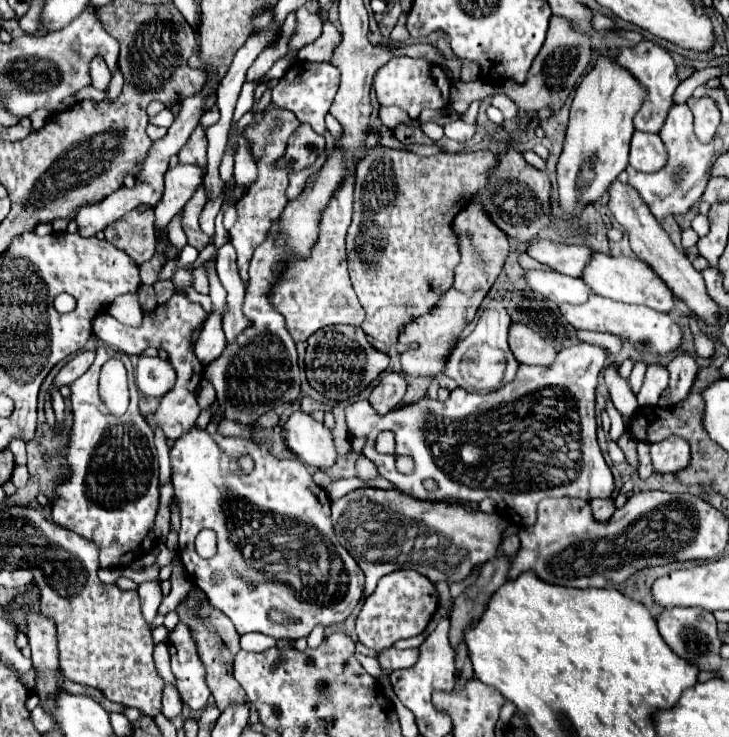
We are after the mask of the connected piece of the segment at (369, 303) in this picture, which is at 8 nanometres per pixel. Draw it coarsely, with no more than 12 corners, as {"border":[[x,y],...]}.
{"border":[[492,151],[358,163],[346,253],[384,345],[460,261],[454,217]]}

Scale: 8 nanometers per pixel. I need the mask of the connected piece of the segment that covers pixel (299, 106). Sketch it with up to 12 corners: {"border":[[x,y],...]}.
{"border":[[296,61],[272,89],[316,133],[338,91],[330,63]]}

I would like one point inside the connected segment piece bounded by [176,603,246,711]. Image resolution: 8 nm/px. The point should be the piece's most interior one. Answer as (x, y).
(217, 640)

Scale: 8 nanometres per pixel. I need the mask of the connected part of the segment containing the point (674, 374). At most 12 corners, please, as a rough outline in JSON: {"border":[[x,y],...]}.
{"border":[[682,351],[668,363],[670,397],[660,407],[680,405],[690,393],[698,365]]}

